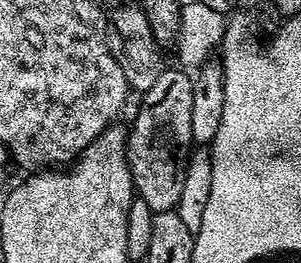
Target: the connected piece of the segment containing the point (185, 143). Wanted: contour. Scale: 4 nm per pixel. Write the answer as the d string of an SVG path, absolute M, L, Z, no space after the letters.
M167 67L156 78L156 83L147 92L142 93L140 114L129 125L126 138L126 161L130 163L130 173L137 199L148 202L155 212L172 212L180 202L180 193L184 191L184 174L188 170L190 153L194 139L192 138L192 94L194 80L186 77L185 71Z

